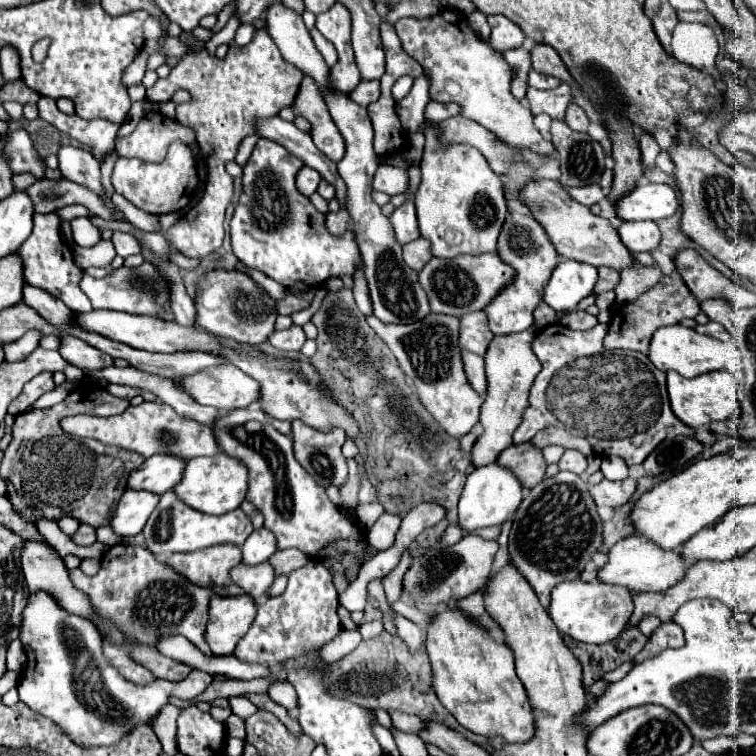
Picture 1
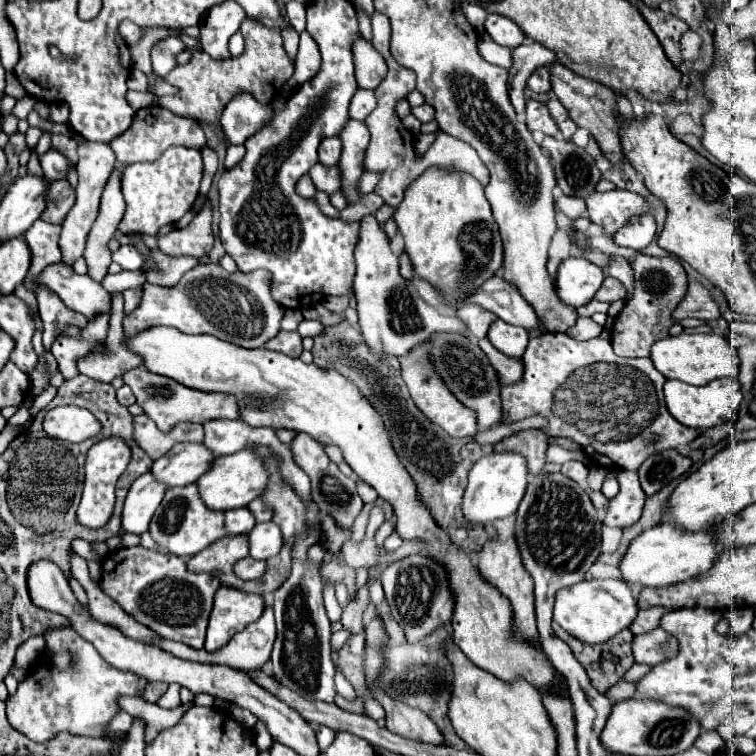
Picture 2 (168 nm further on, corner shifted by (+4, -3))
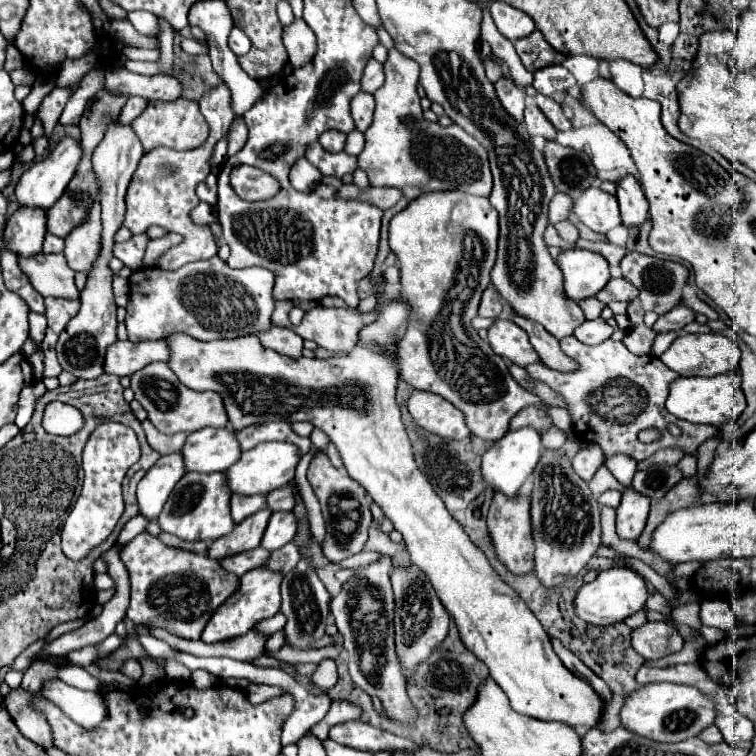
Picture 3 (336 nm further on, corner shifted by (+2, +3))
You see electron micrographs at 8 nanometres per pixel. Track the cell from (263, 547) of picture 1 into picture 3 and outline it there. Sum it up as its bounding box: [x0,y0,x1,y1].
[261,512,297,552]

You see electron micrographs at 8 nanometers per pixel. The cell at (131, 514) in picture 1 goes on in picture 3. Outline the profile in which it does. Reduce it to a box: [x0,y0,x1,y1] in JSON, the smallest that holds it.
[137,454,185,520]

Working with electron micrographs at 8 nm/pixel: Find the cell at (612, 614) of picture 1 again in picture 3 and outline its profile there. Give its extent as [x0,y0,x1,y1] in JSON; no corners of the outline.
[575,566,647,626]

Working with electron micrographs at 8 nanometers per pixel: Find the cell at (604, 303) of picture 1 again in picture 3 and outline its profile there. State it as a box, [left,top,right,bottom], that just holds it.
[579,296,605,320]

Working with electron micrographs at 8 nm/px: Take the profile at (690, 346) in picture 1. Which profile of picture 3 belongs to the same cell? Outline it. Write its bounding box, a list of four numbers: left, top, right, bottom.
[659,332,739,376]

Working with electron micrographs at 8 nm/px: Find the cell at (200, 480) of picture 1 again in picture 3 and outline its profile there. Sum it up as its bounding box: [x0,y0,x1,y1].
[227,442,299,496]

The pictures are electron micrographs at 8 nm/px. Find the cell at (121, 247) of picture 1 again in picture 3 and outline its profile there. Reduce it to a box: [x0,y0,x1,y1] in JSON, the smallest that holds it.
[115,234,149,270]

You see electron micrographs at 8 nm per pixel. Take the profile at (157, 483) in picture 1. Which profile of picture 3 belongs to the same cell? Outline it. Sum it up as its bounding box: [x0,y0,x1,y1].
[181,428,241,472]

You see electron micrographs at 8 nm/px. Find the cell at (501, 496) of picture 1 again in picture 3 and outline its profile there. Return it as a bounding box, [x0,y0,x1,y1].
[481,430,541,496]

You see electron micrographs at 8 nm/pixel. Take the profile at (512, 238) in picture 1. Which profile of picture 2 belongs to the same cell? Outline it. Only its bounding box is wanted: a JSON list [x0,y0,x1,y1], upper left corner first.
[487,320,529,358]

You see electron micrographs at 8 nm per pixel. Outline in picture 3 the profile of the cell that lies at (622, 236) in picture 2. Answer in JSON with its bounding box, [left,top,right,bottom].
[617,176,649,226]

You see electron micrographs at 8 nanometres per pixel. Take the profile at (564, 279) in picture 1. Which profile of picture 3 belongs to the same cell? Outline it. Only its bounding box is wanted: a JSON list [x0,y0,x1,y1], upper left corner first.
[557,250,611,302]

